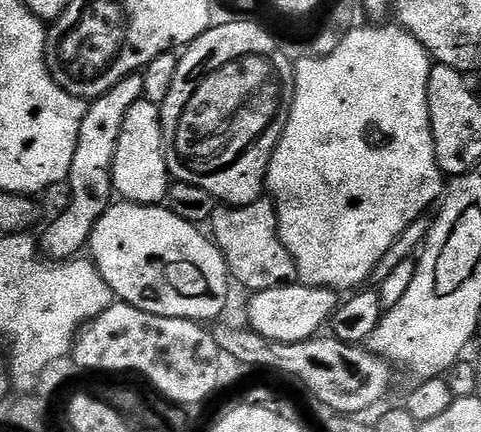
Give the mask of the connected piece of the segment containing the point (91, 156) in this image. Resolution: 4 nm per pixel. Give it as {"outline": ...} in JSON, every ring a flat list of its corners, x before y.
{"outline":[[133,73,87,104,82,125,78,129,78,149,74,149,74,161,67,178,72,190,70,207,61,216,51,220,44,236,38,239,38,246,47,258,70,259,79,256,83,252,80,250,89,246,94,225,104,216,114,199,112,166,118,133,122,133,122,121,126,121,130,105,143,97,142,74]]}

